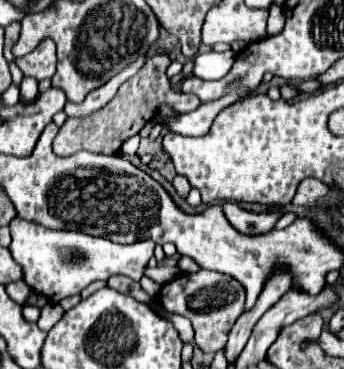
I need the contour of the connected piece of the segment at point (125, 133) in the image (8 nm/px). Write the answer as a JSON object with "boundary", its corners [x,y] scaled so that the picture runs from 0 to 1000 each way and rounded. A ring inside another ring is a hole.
{"boundary":[[[433,152],[416,184],[387,211],[375,211],[363,228],[352,228],[346,249],[334,255],[334,266],[317,282],[305,282],[282,304],[241,314],[241,320],[195,320],[189,336],[172,347],[172,363],[154,379],[160,417],[206,423],[230,407],[259,407],[282,417],[340,417],[352,407],[352,390],[369,374],[404,363],[404,352],[462,304],[474,282],[503,293],[515,309],[573,298],[584,287],[584,271],[573,260],[526,255],[497,238],[485,201],[480,201],[491,173],[497,163],[485,152]]]}

